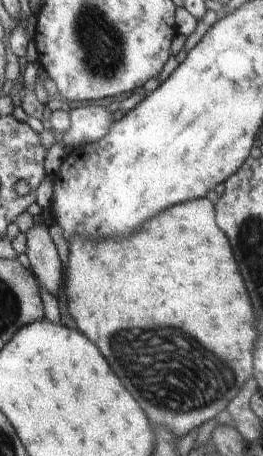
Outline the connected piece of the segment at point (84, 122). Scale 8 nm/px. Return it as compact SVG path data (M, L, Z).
M104 105L81 106L70 110L71 130L63 135L63 142L68 149L99 142L113 130L115 120Z

